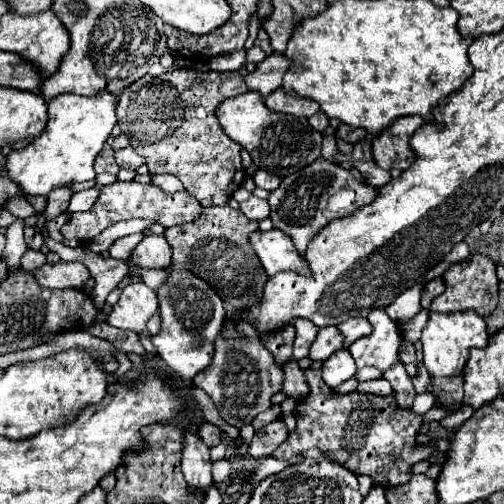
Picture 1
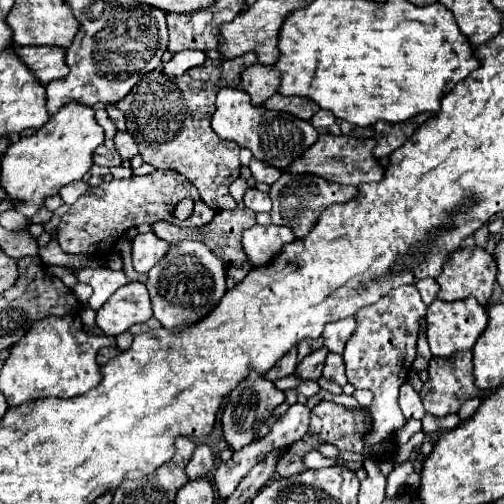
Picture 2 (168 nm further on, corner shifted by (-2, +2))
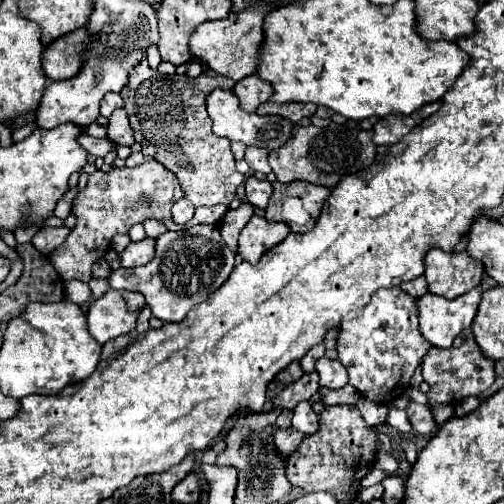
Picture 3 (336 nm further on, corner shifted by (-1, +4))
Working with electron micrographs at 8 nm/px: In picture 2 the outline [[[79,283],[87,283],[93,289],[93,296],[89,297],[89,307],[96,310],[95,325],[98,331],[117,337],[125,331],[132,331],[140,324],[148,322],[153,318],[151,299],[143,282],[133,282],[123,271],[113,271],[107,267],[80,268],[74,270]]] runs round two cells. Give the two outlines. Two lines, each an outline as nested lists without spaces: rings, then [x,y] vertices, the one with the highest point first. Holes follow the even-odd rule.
[[[107,267],[80,268],[74,270],[79,283],[87,283],[93,289],[93,296],[89,297],[89,307],[100,309],[110,296],[118,289],[131,284],[131,279],[123,271],[113,271]]]
[[[132,281],[96,310],[95,325],[104,336],[117,337],[125,331],[132,331],[132,325],[136,328],[151,318],[153,311],[147,289],[143,282]]]

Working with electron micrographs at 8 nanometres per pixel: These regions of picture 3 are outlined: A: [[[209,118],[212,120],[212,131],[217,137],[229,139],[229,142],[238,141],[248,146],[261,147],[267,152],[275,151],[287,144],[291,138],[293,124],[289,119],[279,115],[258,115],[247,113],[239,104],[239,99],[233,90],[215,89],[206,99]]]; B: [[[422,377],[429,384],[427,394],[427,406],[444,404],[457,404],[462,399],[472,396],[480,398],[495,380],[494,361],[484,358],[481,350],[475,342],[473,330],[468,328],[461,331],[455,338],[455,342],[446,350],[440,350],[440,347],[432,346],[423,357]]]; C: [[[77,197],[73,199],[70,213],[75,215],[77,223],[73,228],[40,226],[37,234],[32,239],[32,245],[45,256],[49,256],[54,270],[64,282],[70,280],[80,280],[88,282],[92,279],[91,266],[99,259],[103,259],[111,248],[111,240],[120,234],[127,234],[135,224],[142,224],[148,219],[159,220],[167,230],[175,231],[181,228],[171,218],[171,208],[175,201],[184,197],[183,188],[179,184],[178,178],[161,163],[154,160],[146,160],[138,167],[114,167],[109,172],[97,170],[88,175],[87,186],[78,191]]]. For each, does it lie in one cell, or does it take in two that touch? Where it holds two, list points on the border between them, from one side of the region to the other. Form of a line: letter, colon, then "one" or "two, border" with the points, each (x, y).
A: one
B: one
C: two, border (70, 230), (60, 243), (49, 256)

